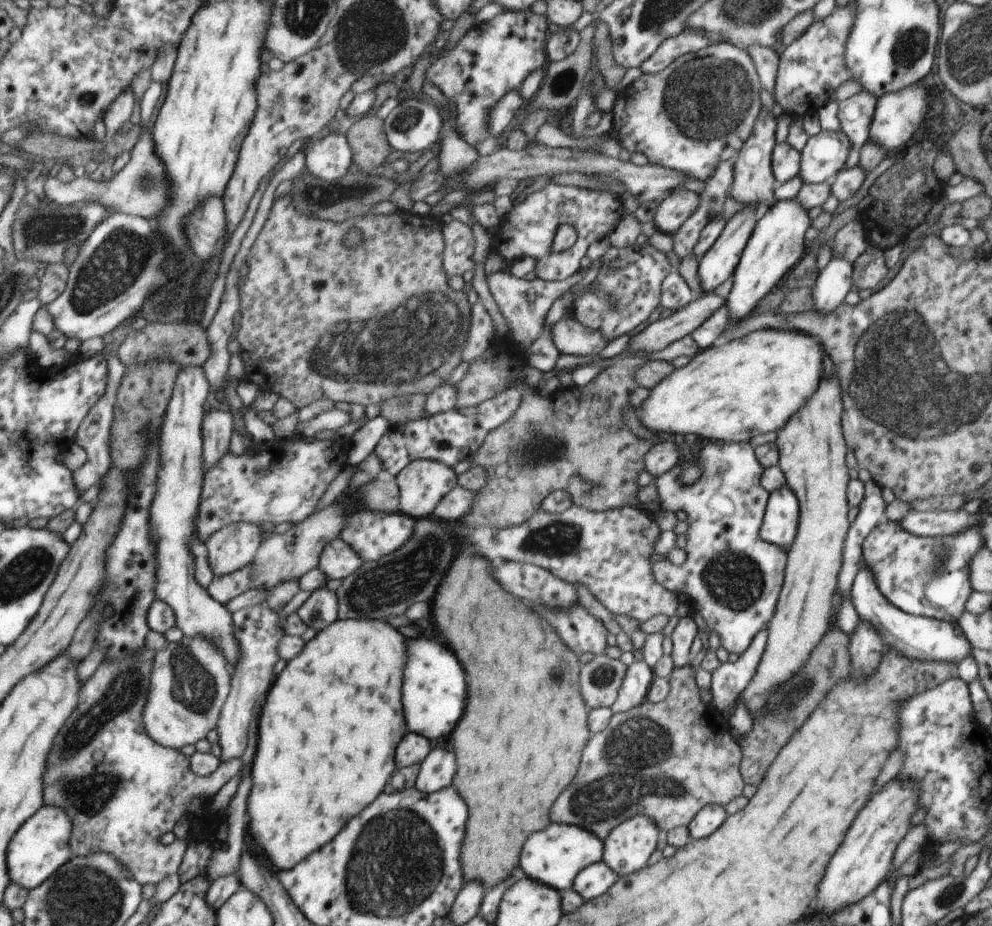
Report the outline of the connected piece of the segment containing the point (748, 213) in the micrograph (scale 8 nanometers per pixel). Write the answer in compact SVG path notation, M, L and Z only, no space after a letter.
M744 206L742 210L736 212L736 214L727 221L718 240L716 240L710 247L710 250L699 259L698 276L700 276L700 286L702 286L704 292L710 293L729 278L733 278L737 264L740 262L741 256L749 244L752 231L762 212L763 209L761 209L761 206L756 206L756 208L754 208L754 206Z

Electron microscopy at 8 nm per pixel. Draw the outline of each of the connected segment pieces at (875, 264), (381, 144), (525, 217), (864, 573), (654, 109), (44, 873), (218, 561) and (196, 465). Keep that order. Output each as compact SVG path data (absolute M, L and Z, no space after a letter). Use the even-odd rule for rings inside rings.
M869 245L852 263L853 289L859 291L876 288L888 276L888 270L884 252Z
M364 114L350 128L347 137L354 151L355 162L367 171L381 165L393 152L384 134L384 121L376 114Z
M549 183L541 190L532 192L529 196L526 196L524 202L518 204L514 210L511 209L505 215L504 219L502 219L502 225L506 228L506 236L510 236L508 242L503 245L503 253L506 257L513 255L516 257L516 260L520 260L526 256L534 258L536 260L535 271L538 278L545 281L560 282L561 280L569 279L580 268L580 260L586 256L588 246L592 242L598 242L606 234L610 234L614 230L614 227L616 227L618 220L620 220L620 202L610 192ZM560 224L572 224L576 228L578 240L568 250L552 252L550 248L552 248L552 242L556 233L559 231L558 226Z
M860 564L856 580L850 587L850 594L852 594L852 604L858 612L858 616L876 628L876 632L880 634L882 642L888 648L896 650L898 654L902 654L906 658L916 658L922 662L924 660L942 660L948 664L960 664L966 656L973 654L972 645L964 636L958 622L912 616L912 614L902 612L902 609L890 604L890 601L882 596L877 581L872 576L872 570L866 564Z
M728 43L712 44L704 50L680 56L656 74L642 73L622 93L615 92L612 127L618 134L621 148L629 153L642 152L653 165L678 170L688 178L705 180L714 176L718 164L737 159L742 144L753 135L762 108L760 90L757 68L746 50Z
M48 805L42 808L38 816L34 816L30 824L22 828L22 832L14 838L14 844L10 846L11 880L16 884L22 884L28 890L34 890L52 879L52 876L56 875L64 864L75 859L71 844L73 832L73 817L70 816L67 808Z
M237 522L220 530L208 541L209 556L212 568L216 576L226 576L233 572L241 571L243 568L249 567L257 559L258 552L261 550L262 535L265 532L260 524L249 522Z
M188 366L182 370L178 388L170 400L170 412L166 416L166 450L170 452L170 464L166 464L166 472L162 472L162 496L158 496L158 504L154 504L154 508L158 508L158 516L154 516L154 520L158 520L158 536L162 536L162 584L158 584L158 596L172 604L178 615L177 627L186 637L206 636L226 654L233 672L236 672L242 644L236 638L234 614L210 594L209 588L198 582L195 547L190 550L192 534L196 534L194 518L199 518L207 477L204 418L210 394L212 390L206 370L202 366Z

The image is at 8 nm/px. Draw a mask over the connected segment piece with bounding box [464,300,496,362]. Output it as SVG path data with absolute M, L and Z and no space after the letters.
M480 300L472 306L472 314L473 319L464 350L464 360L468 362L482 356L496 336L492 318Z

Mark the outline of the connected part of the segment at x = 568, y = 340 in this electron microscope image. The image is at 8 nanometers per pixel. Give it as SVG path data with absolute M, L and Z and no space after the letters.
M564 317L551 327L554 346L560 354L574 356L596 356L609 343L598 330L590 330L576 322L573 317Z

